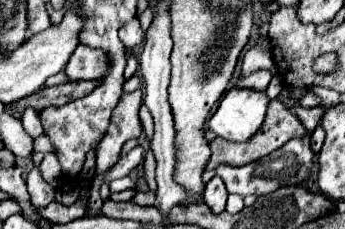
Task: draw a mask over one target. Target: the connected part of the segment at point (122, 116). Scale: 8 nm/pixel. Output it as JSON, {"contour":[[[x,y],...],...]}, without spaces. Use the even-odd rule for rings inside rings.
{"contour":[[[142,91],[122,93],[112,113],[110,127],[96,149],[96,173],[112,169],[120,159],[124,143],[142,135],[142,123],[138,119],[140,105],[142,105]]]}

